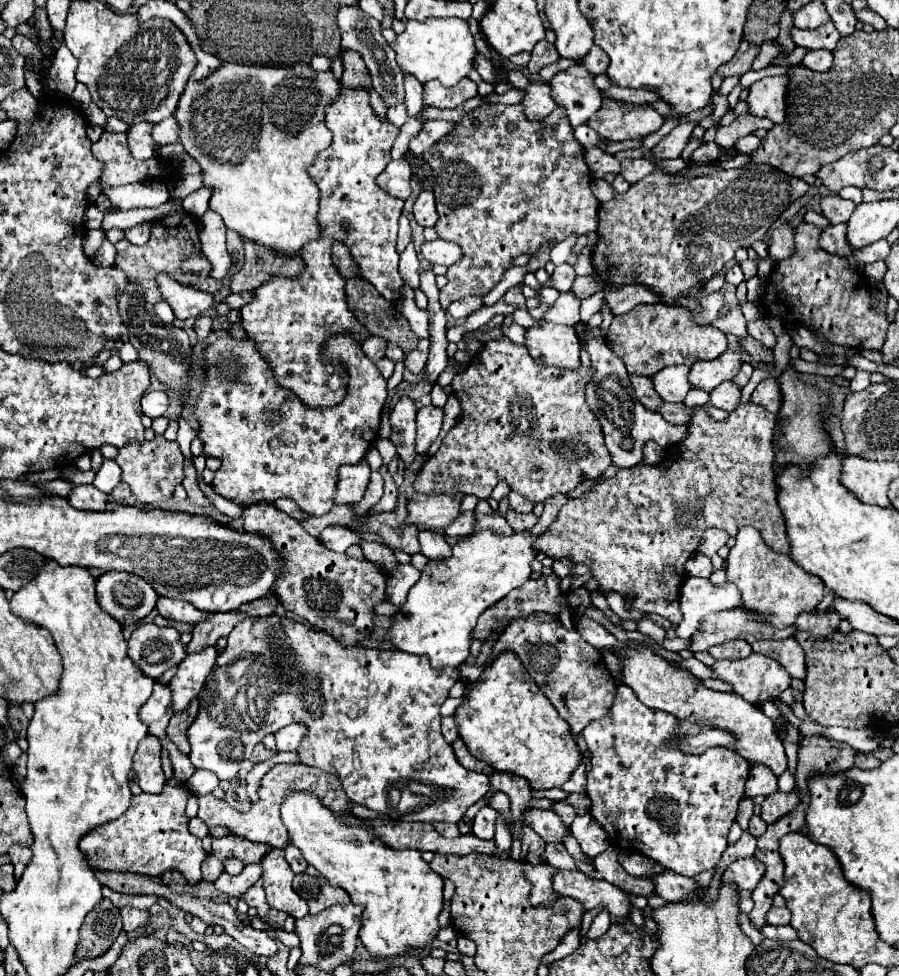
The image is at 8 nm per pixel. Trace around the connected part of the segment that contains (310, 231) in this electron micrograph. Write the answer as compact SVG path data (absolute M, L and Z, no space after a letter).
M223 64L201 82L187 82L179 110L175 110L181 126L181 144L201 164L205 172L203 186L213 188L209 208L223 218L229 230L281 256L299 256L307 242L319 238L319 190L309 178L307 166L315 162L319 152L331 146L331 132L327 126L321 126L321 118L333 98L337 98L333 72L319 74L309 64L289 68Z

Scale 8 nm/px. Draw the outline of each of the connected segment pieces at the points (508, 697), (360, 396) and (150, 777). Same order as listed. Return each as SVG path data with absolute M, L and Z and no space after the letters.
M501 652L493 664L483 668L481 680L469 686L465 706L459 706L453 718L459 728L459 738L475 758L495 770L527 778L533 790L561 786L581 764L581 752L569 724L553 710L549 698L541 694L513 652Z
M335 334L321 348L321 356L325 360L345 358L345 374L349 374L347 396L343 402L329 408L301 406L293 394L281 390L281 386L273 382L269 366L265 366L257 354L257 342L249 342L249 338L219 338L205 348L203 356L205 378L201 396L193 408L193 416L199 424L197 438L203 442L203 454L221 460L221 468L215 472L213 490L225 498L231 498L239 506L291 498L307 514L321 516L331 510L337 470L345 464L361 462L367 450L377 442L381 412L387 400L387 378L383 378L375 362L363 352L361 344L351 336Z
M147 736L135 758L133 758L133 770L139 776L139 786L143 792L159 794L165 786L165 774L161 768L161 742L155 736Z

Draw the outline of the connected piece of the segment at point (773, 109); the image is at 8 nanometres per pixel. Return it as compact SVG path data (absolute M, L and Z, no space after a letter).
M771 76L771 78L763 78L759 82L755 82L749 88L749 108L753 116L765 116L769 120L773 120L775 124L785 122L785 110L787 110L787 102L785 102L785 94L789 88L791 78L785 76Z

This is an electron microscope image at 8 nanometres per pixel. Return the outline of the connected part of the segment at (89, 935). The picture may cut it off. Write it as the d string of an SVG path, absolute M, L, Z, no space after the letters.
M103 898L101 904L95 906L85 916L85 922L81 926L81 940L77 944L75 956L79 958L97 958L105 954L111 944L117 940L119 932L123 930L119 908L113 906L111 900Z

